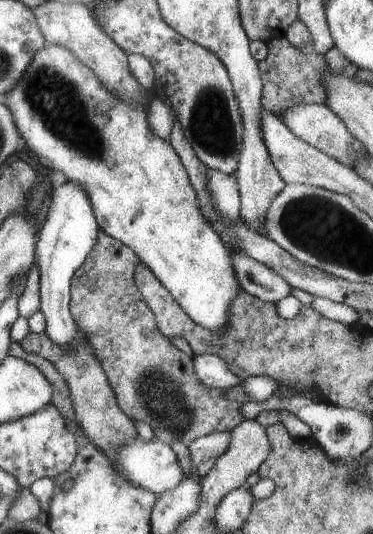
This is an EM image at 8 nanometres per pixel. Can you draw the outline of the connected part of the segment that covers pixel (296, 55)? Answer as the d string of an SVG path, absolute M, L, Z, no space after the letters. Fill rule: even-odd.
M285 37L271 38L271 40L268 40L266 42L266 47L267 47L267 56L265 56L263 60L256 62L259 70L259 78L261 79L262 82L262 93L260 101L261 101L261 106L262 108L265 108L265 111L271 112L271 114L274 114L275 116L281 116L281 112L283 112L283 110L287 110L287 108L291 108L291 106L295 106L295 104L319 104L326 102L325 93L319 88L319 81L318 81L319 74L323 72L324 66L326 65L324 56L321 56L320 54L317 54L315 51L311 50L311 47L308 47L305 50L302 48L299 49L295 48L292 44L289 44L289 41Z

